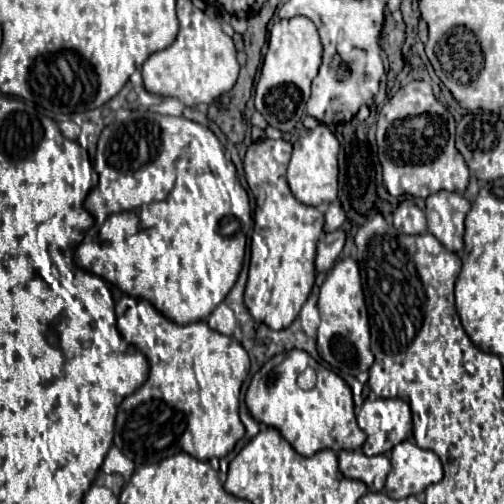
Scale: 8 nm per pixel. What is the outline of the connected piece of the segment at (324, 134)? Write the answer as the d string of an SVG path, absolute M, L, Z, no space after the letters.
M318 125L316 129L308 131L302 139L294 143L294 153L288 165L288 185L292 189L292 195L312 207L324 207L332 201L336 201L338 195L338 139L332 131L328 131L324 125Z

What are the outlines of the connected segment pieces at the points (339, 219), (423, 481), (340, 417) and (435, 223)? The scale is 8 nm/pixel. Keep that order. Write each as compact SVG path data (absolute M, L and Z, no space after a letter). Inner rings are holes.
M336 201L336 203L332 203L332 205L328 207L328 211L326 211L326 227L324 227L324 229L326 229L326 231L336 231L336 229L342 227L344 219L346 219L344 209L342 209L342 205Z
M402 441L391 451L391 471L386 478L384 490L392 499L404 499L408 495L420 495L424 489L432 483L438 483L442 479L442 463L436 453L420 449L412 441Z
M292 349L264 363L262 369L252 377L244 401L250 415L258 423L278 429L282 437L292 445L292 449L302 457L312 457L322 449L354 451L360 449L366 441L364 431L356 423L350 387L342 377L322 367L306 351L300 349ZM308 365L316 371L318 379L310 391L304 391L298 387L296 379Z
M438 191L426 199L428 231L448 247L460 251L464 247L464 217L470 211L470 201L456 191Z

